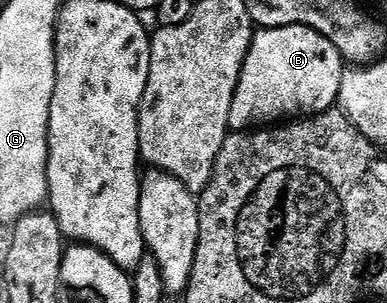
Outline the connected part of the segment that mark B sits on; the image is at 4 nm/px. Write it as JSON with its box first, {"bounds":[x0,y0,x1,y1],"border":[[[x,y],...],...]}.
{"bounds":[229,24,346,130],"border":[[[291,24],[281,28],[260,28],[252,37],[252,44],[238,78],[236,93],[230,106],[229,129],[255,130],[261,126],[272,126],[289,118],[307,118],[318,112],[329,111],[339,101],[342,78],[346,62],[340,51],[320,32],[301,24]]]}

